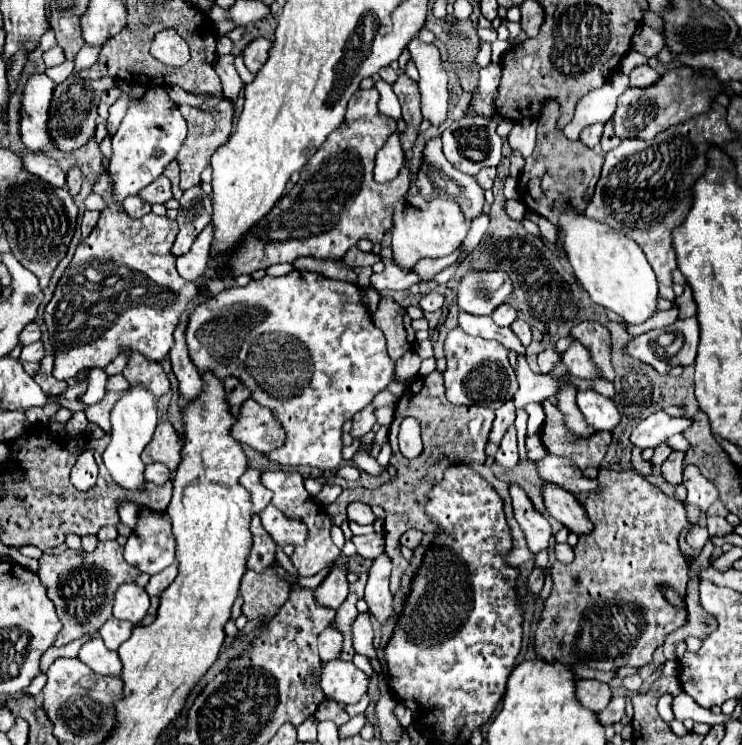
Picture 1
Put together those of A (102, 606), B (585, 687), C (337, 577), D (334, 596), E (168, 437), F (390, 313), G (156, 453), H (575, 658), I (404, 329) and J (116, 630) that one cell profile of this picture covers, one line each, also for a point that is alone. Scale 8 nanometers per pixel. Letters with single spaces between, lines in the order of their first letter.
A
B
C D
E G
F I
H
J

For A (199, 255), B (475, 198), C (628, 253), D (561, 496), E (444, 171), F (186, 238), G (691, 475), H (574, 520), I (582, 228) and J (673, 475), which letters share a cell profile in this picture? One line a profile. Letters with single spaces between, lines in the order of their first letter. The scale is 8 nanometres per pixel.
A
B E
C I
D H
F
G
J

